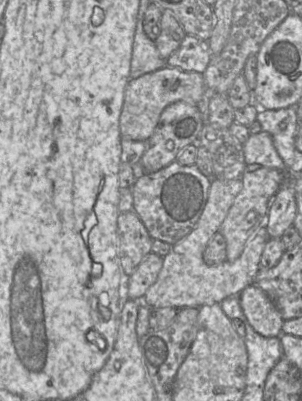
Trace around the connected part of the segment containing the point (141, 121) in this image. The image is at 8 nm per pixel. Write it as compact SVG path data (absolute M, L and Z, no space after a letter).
M170 66L144 74L136 79L130 79L125 89L125 99L119 119L121 136L136 141L148 140L158 124L162 111L168 105L178 101L197 105L207 123L208 91L203 74L185 72Z

